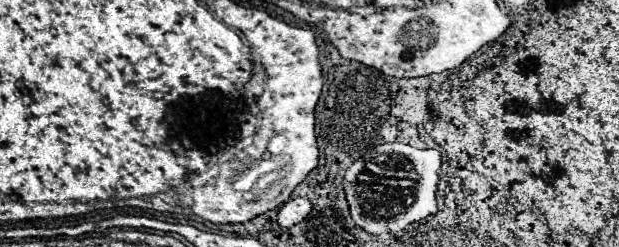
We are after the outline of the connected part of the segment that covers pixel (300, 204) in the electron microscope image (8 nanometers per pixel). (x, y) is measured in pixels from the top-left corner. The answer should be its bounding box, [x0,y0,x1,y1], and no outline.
[277,196,311,228]

